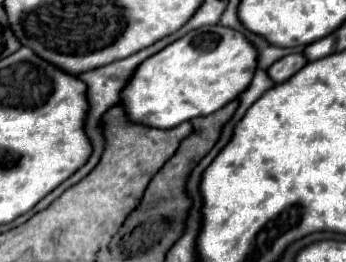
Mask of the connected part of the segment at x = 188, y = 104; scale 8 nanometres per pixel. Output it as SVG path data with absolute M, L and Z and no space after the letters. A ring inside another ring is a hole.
M210 25L186 33L184 37L166 45L156 55L142 61L140 67L136 67L136 75L132 75L132 83L128 83L128 87L120 91L120 103L128 107L128 115L132 115L136 123L148 123L148 127L168 129L194 117L210 115L220 107L224 107L228 101L236 99L238 93L242 93L250 85L254 71L256 71L256 49L246 41L246 37L232 29Z

